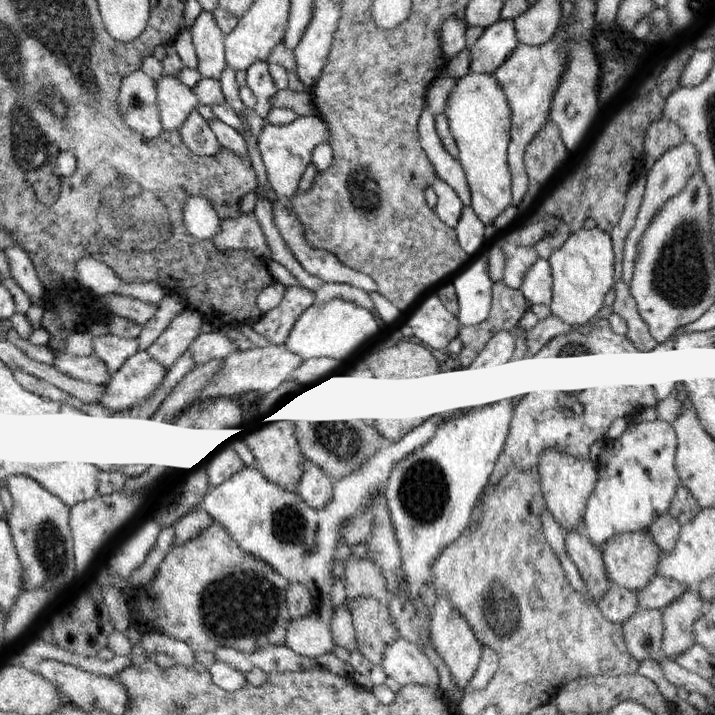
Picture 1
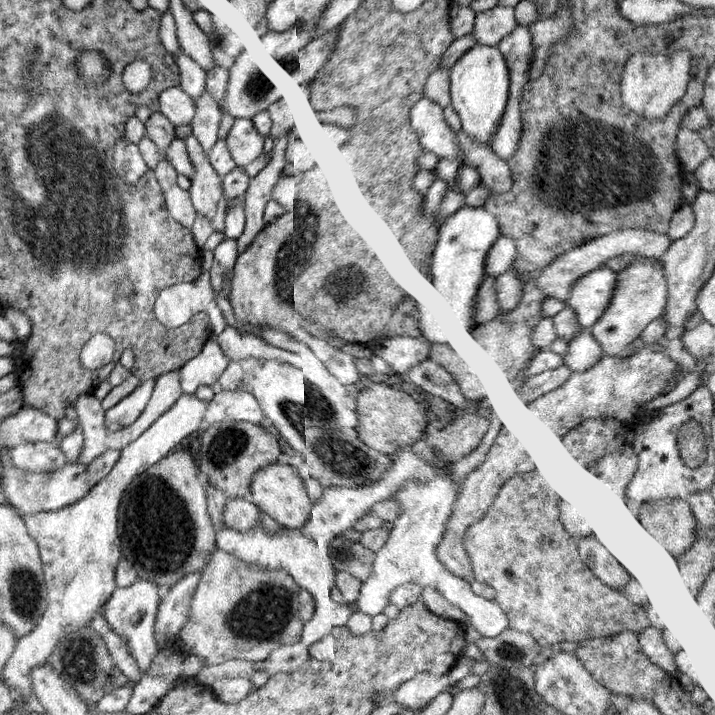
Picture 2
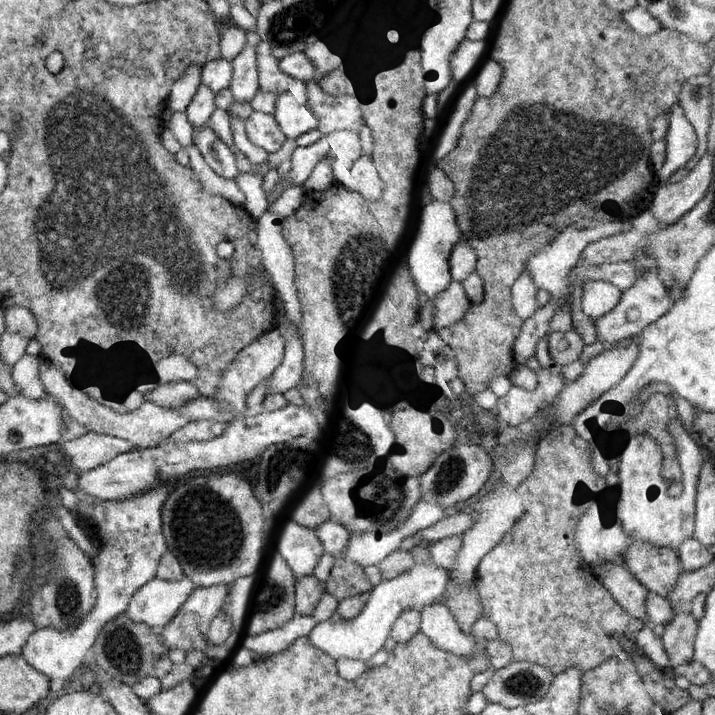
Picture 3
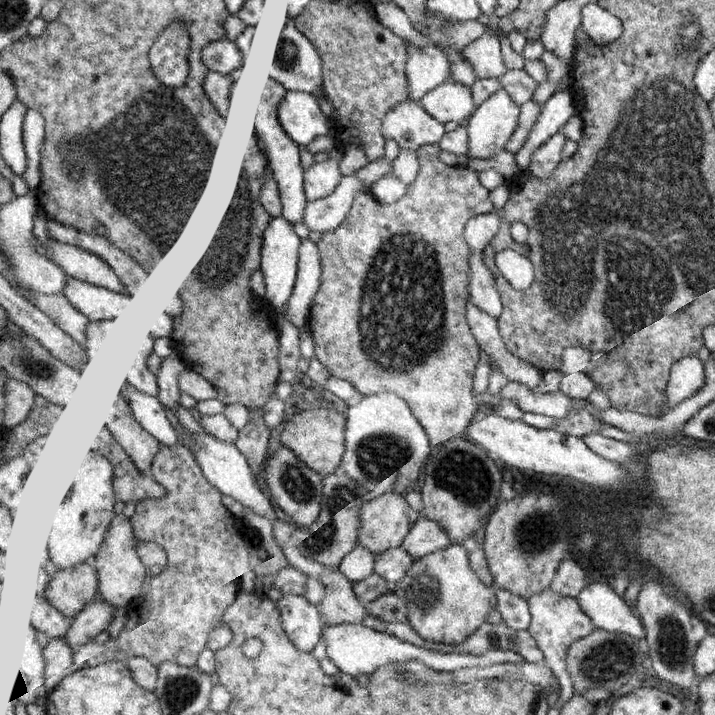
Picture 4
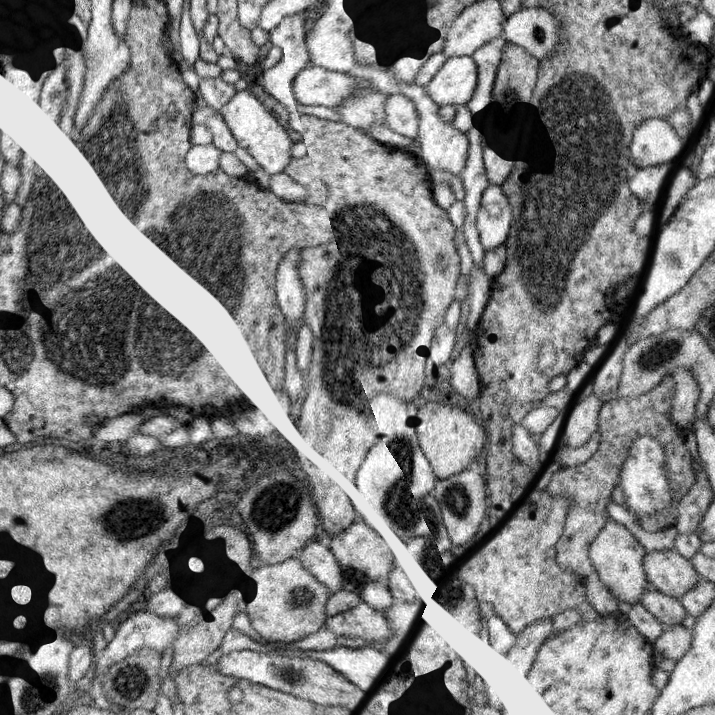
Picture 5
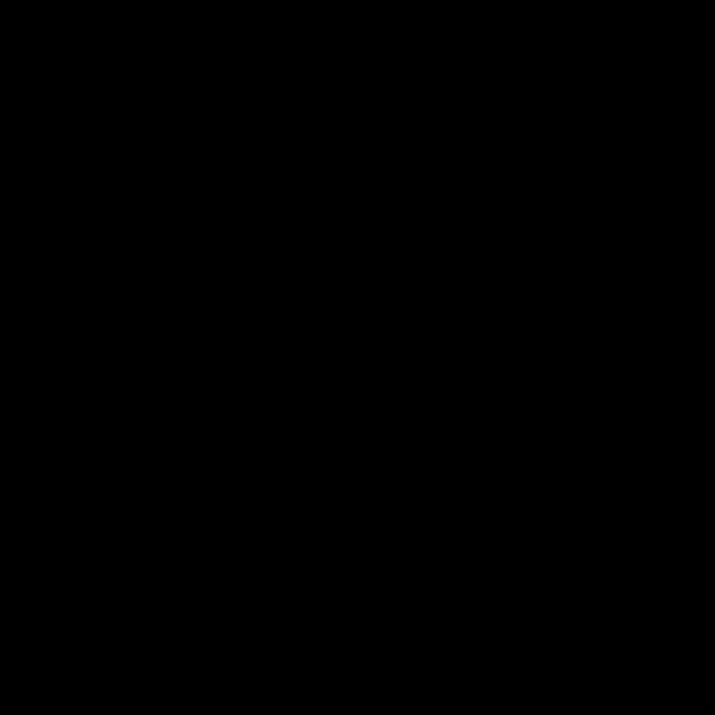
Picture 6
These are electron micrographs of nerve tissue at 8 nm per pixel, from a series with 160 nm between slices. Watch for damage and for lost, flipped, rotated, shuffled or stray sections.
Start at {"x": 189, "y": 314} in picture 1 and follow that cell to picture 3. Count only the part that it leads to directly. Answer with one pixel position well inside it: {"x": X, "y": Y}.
{"x": 150, "y": 425}

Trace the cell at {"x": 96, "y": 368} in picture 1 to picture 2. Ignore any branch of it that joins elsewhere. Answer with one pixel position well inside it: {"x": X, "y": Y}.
{"x": 28, "y": 426}

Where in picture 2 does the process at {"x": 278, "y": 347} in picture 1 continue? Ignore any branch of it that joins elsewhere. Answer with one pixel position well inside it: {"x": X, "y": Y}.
{"x": 81, "y": 548}

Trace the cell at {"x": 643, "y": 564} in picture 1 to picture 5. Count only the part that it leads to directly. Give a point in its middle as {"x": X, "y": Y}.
{"x": 670, "y": 572}

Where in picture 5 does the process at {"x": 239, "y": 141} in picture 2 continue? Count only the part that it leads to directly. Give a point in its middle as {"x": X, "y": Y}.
{"x": 316, "y": 87}

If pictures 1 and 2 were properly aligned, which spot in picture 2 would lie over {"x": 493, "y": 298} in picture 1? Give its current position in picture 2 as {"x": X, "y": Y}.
{"x": 498, "y": 310}

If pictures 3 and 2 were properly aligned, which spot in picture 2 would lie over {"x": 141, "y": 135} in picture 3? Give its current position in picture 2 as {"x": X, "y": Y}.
{"x": 116, "y": 154}

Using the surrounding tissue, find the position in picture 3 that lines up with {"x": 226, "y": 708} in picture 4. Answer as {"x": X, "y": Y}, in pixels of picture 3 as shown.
{"x": 478, "y": 700}

